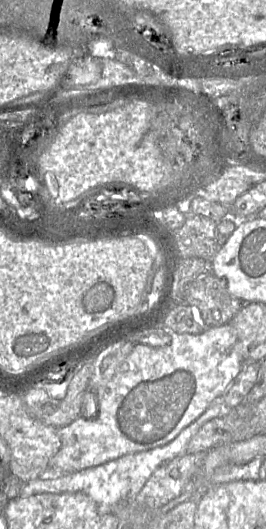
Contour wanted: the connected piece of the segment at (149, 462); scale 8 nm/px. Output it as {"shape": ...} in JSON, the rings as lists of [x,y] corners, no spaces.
{"shape":[[[223,396],[216,398],[195,422],[184,428],[176,438],[163,446],[127,454],[104,464],[73,473],[47,473],[45,476],[24,483],[19,496],[29,497],[41,493],[83,492],[99,507],[113,507],[115,509],[119,502],[121,506],[132,504],[136,495],[159,466],[184,454],[188,443],[203,424],[225,414],[224,409],[221,408],[222,402]]]}

